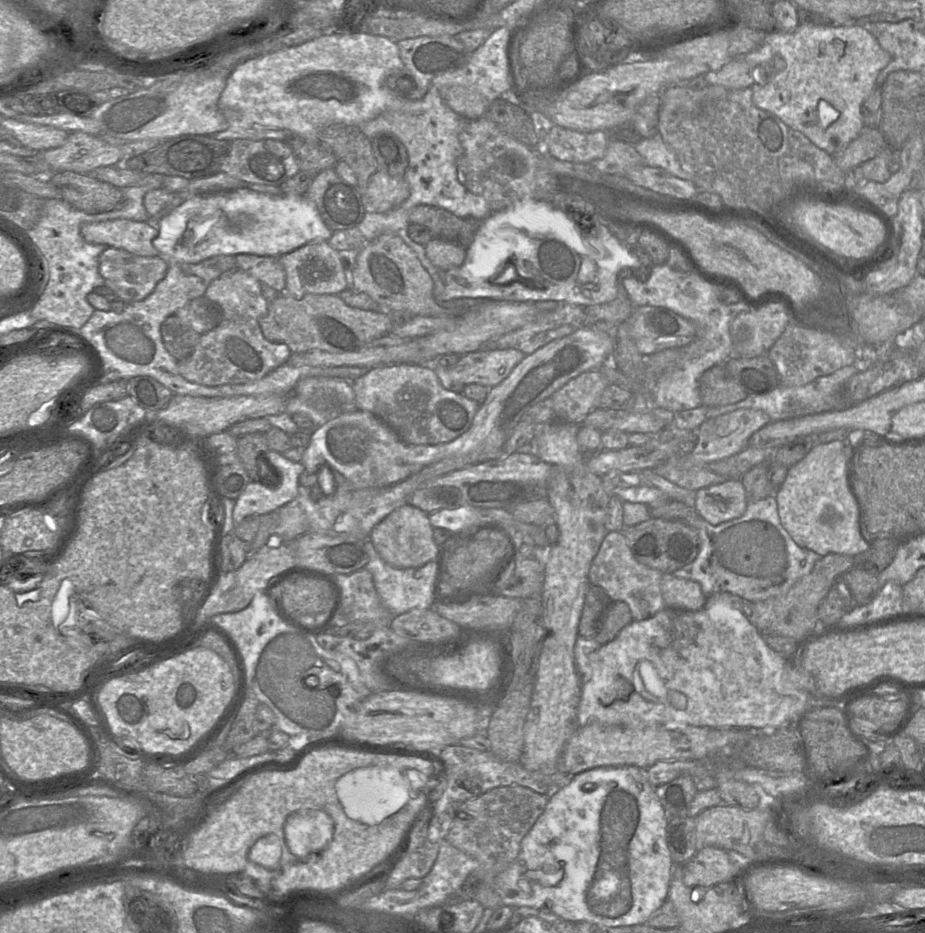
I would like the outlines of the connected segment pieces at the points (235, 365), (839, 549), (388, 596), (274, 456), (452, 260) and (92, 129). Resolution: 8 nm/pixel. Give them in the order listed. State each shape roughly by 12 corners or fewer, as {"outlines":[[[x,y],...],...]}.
{"outlines":[[[237,268],[204,298],[222,322],[179,362],[187,381],[251,383],[288,361],[260,319],[262,284]],[[846,440],[813,446],[775,494],[780,522],[821,557],[870,547]],[[367,543],[365,569],[393,614],[430,609],[435,561],[386,563]],[[270,449],[261,480],[236,499],[233,521],[278,510],[297,496],[305,470]],[[432,237],[425,254],[439,270],[459,267],[466,249]],[[70,114],[17,116],[15,119],[50,126],[68,133],[99,136],[90,116]]]}

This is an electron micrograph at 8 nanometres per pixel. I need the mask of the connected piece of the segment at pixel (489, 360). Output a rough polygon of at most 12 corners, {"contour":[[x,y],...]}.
{"contour":[[514,349],[477,350],[447,371],[462,385],[490,389],[525,356]]}

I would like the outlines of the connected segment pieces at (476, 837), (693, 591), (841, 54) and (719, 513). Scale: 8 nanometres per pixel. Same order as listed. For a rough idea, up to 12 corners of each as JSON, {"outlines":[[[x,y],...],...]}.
{"outlines":[[[493,788],[458,808],[446,841],[497,874],[546,794]],[[663,573],[666,608],[697,611],[708,597],[697,582]],[[863,26],[774,30],[753,103],[834,156],[890,54]],[[740,480],[695,492],[694,509],[714,526],[739,518]]]}

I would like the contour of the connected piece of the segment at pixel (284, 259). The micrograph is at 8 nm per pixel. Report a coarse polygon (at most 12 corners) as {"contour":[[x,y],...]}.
{"contour":[[311,243],[279,257],[284,293],[339,295],[338,251]]}

